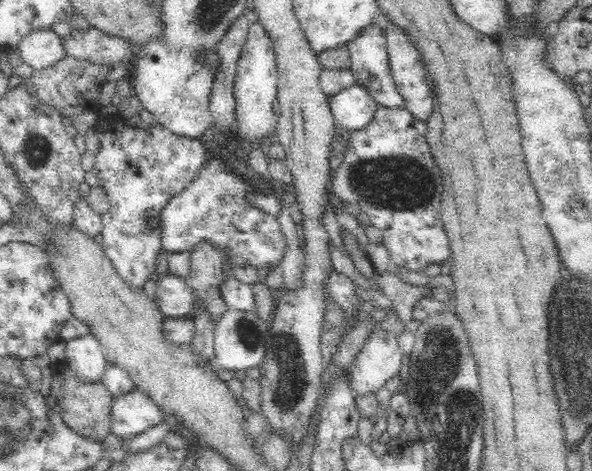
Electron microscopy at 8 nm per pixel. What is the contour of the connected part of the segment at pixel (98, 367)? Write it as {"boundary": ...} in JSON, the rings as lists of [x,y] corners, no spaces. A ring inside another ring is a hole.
{"boundary":[[[91,333],[68,340],[65,363],[84,382],[100,382],[108,361],[102,344]]]}

